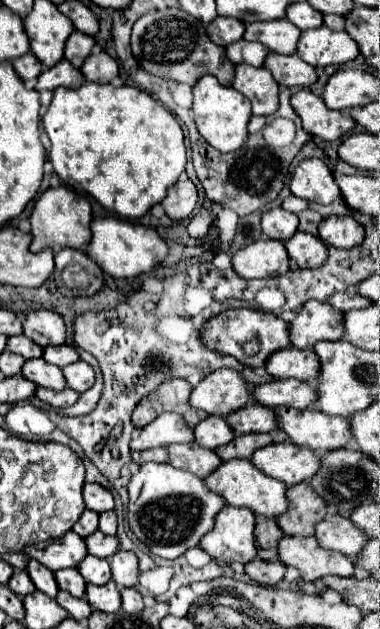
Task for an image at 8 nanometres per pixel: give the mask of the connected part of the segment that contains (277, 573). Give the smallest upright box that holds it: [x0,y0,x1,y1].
[245,556,287,586]

